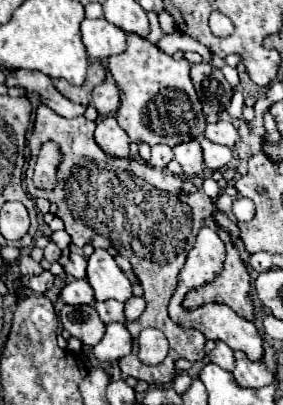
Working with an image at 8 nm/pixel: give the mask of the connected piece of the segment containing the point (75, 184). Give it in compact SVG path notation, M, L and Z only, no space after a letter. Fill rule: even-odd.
M38 106L36 110L36 118L34 122L34 132L30 136L30 142L28 146L30 148L30 159L25 166L25 182L27 185L27 191L32 198L46 198L50 202L54 202L58 206L58 212L56 216L64 222L64 230L70 234L72 238L72 244L76 246L84 246L84 244L92 244L94 248L98 248L98 244L102 244L102 240L108 240L112 248L116 248L122 256L126 256L130 262L132 262L132 268L134 268L134 274L138 276L138 282L140 286L144 288L144 300L146 300L146 308L142 312L142 316L138 320L134 320L132 324L126 324L128 332L132 334L134 344L132 348L132 354L122 358L120 360L120 370L126 374L126 376L134 376L138 380L146 380L150 386L168 386L174 376L176 376L176 368L174 368L174 360L178 358L186 358L190 360L192 364L202 360L204 358L204 334L202 332L196 332L196 330L184 330L180 328L178 324L174 324L168 316L168 302L176 290L176 272L182 270L184 262L186 262L186 256L188 252L192 250L194 242L196 242L196 234L190 234L190 212L192 212L192 228L212 228L220 240L224 240L224 246L226 246L226 260L224 260L224 268L222 272L212 280L208 282L206 286L198 288L198 290L192 290L188 292L188 296L182 300L182 306L186 310L196 310L204 304L212 304L212 302L224 302L226 306L230 306L238 316L246 318L246 320L254 320L254 306L252 306L252 298L250 298L250 276L248 276L248 268L244 264L244 260L240 258L240 254L236 252L236 248L232 246L232 240L230 240L230 234L226 230L222 230L214 218L212 218L212 212L214 212L214 202L210 196L204 194L202 190L202 178L200 176L194 176L194 178L184 178L180 180L178 176L166 172L166 170L156 170L152 166L148 166L146 162L136 162L132 158L128 158L128 164L116 164L114 158L110 158L108 154L102 152L102 148L94 142L94 128L96 124L86 120L84 116L78 116L77 118L62 118L58 114L54 114L50 108L46 106ZM46 140L52 140L58 144L60 148L60 154L62 154L62 160L58 164L58 172L56 172L56 186L52 190L40 190L36 188L33 182L33 171L36 164L36 160L41 149L42 144ZM142 328L158 328L166 334L168 342L170 342L170 350L168 350L168 356L162 364L156 364L156 366L146 366L138 360L138 334Z

